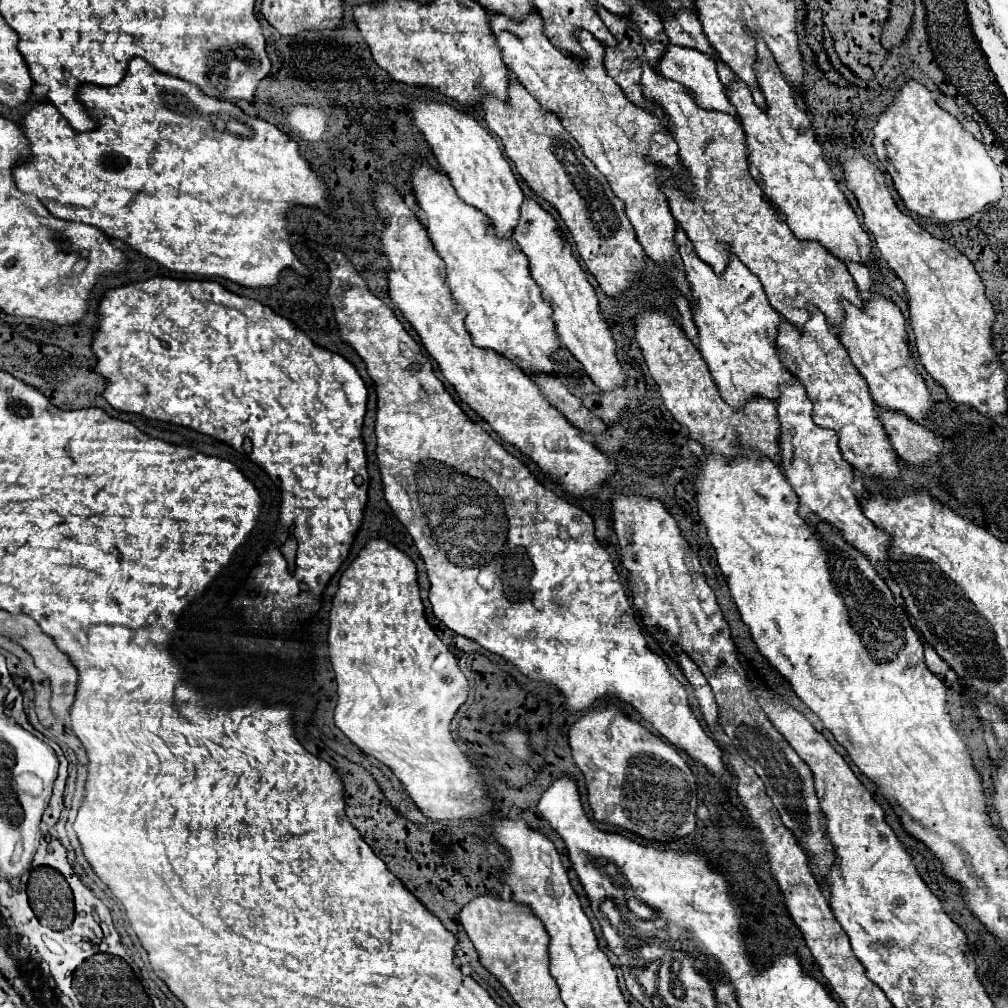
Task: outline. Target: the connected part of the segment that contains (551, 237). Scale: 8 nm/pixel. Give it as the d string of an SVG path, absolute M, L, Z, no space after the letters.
M526 198L520 210L520 224L514 230L512 238L520 244L520 250L530 260L532 278L544 290L546 298L552 300L554 324L562 346L572 352L572 356L584 366L590 380L602 392L626 386L628 374L616 358L616 342L606 320L600 314L596 292L588 282L584 270L580 268L578 260L572 256L572 250L564 250L564 240L560 236L556 220L536 202Z

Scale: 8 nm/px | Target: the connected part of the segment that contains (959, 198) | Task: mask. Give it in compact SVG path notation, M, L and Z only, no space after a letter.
M914 80L906 82L896 94L894 102L880 114L874 126L872 146L886 172L892 176L894 188L898 190L900 198L904 200L904 206L910 212L948 224L948 222L968 220L984 206L994 204L996 200L1002 198L1000 172L992 162L992 158L988 156L984 144L978 142L970 132L966 132L964 126L954 116L942 110L932 98L928 88L924 88Z

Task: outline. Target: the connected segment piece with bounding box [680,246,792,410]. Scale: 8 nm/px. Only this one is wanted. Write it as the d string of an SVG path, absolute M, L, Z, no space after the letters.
M684 246L680 248L680 256L692 296L698 302L692 308L700 338L698 350L708 364L722 398L728 400L734 410L744 410L746 400L752 398L752 394L776 402L780 396L780 384L790 382L792 372L778 358L776 336L782 318L768 304L760 280L744 268L736 256L730 258L722 276L714 274L706 262L702 262L694 252L688 252Z

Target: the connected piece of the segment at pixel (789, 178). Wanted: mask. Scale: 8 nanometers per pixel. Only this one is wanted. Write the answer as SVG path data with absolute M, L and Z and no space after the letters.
M756 36L756 42L758 62L754 70L760 90L766 96L768 110L760 110L754 104L750 88L740 80L734 80L732 86L726 90L730 102L738 110L746 134L750 174L764 190L764 194L772 200L772 204L786 214L786 222L798 240L820 242L842 262L850 260L864 266L872 264L874 254L870 248L870 238L860 226L846 196L838 188L832 170L822 156L822 148L816 142L808 114L796 106L792 90L784 82L784 76L766 42L760 36Z

